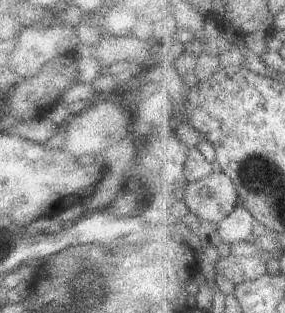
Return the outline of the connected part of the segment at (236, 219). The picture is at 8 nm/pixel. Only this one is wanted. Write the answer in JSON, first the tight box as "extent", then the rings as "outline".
{"extent":[217,205,258,243],"outline":[[[238,205],[217,226],[223,243],[248,243],[253,241],[252,233],[258,229],[258,220],[248,208]]]}

